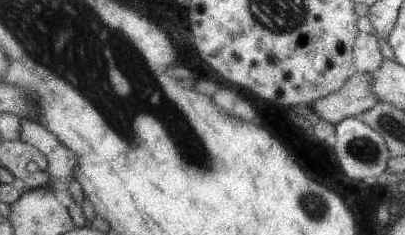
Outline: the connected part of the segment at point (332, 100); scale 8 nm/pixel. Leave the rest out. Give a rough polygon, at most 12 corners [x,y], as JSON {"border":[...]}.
{"border":[[354,71],[337,93],[315,101],[314,120],[337,125],[378,104],[370,73]]}

